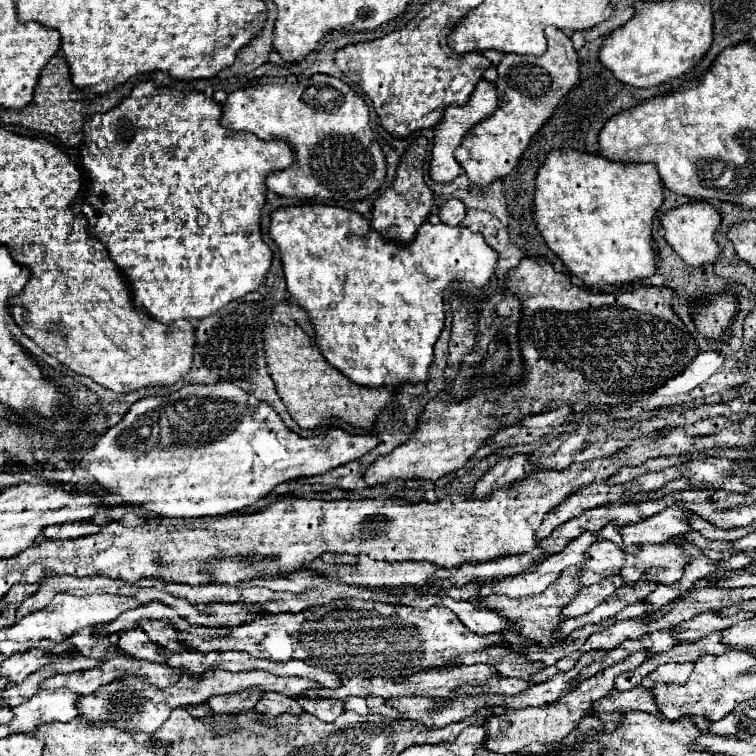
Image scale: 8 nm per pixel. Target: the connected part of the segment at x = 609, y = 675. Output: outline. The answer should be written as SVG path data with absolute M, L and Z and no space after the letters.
M638 651L629 655L621 663L605 667L597 675L581 681L577 687L573 687L567 695L563 695L557 703L551 703L549 707L529 707L529 709L521 709L521 711L507 711L499 717L487 719L485 721L485 729L487 729L485 747L489 751L495 751L495 753L515 753L517 749L523 749L531 743L559 743L559 741L563 741L577 727L581 717L585 717L591 703L611 693L613 681L619 673L623 673L627 669L637 668L649 657L650 654L647 651Z

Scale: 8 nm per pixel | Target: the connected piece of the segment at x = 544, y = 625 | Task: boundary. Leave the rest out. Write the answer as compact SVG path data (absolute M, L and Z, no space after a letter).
M565 569L565 571L561 571L559 579L539 595L529 595L529 597L519 597L519 599L507 597L507 595L489 595L489 597L481 599L481 605L503 615L507 621L517 625L519 633L523 633L531 643L539 645L539 637L541 637L543 639L541 645L545 649L551 649L553 645L563 645L563 641L559 641L559 643L551 641L551 635L557 629L557 625L561 623L561 607L565 607L565 603L569 603L569 599L573 599L573 595L577 595L579 589L581 589L581 585L577 581L577 569L573 569L573 571Z

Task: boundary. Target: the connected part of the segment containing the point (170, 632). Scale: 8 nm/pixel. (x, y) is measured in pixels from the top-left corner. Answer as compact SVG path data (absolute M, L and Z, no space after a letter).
M143 621L141 623L141 629L149 635L151 641L155 641L157 645L163 645L165 649L169 651L181 651L181 643L177 643L177 633L171 625L165 625L165 623L159 623L155 627L155 621Z

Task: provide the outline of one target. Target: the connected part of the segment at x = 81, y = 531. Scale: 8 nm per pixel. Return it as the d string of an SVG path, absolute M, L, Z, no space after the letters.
M73 521L73 523L61 523L61 525L49 525L43 529L43 537L47 539L75 539L75 537L87 537L97 533L101 527L91 521Z

